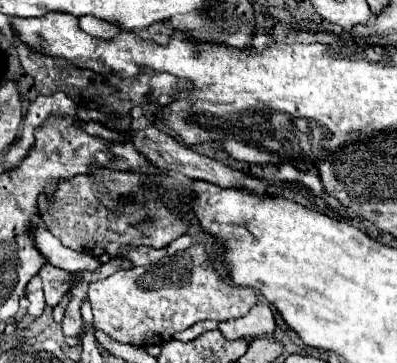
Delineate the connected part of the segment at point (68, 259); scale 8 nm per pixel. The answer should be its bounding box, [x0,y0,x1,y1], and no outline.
[33,224,101,274]

